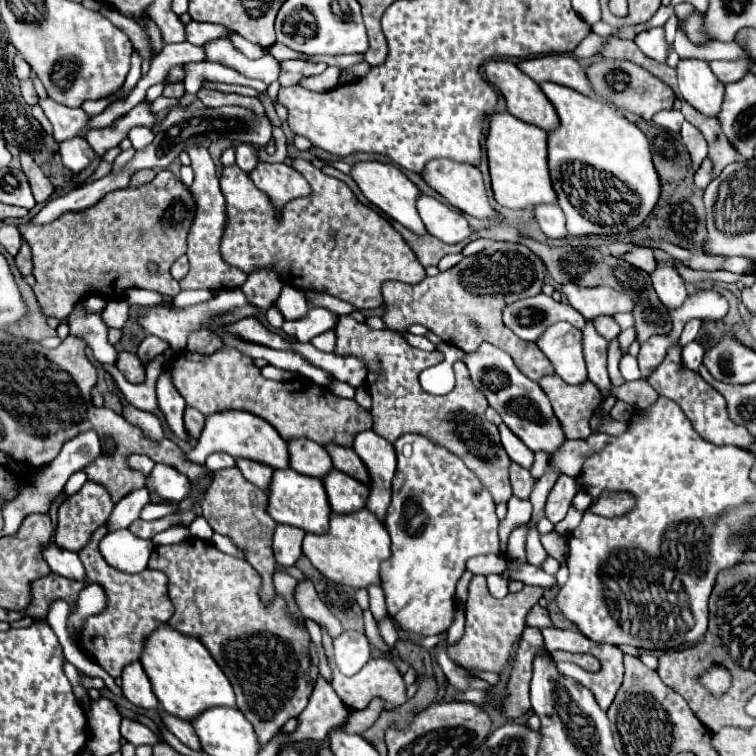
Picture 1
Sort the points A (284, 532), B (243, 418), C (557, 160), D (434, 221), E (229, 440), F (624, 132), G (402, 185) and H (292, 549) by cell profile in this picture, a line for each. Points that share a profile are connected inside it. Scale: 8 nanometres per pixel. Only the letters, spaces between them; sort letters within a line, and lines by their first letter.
A H
B E
C F
D
G

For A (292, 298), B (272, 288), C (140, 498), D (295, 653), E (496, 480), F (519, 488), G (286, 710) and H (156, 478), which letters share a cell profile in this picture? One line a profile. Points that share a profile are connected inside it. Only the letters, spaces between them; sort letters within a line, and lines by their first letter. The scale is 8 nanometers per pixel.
A
B
C
D G
E
F
H

